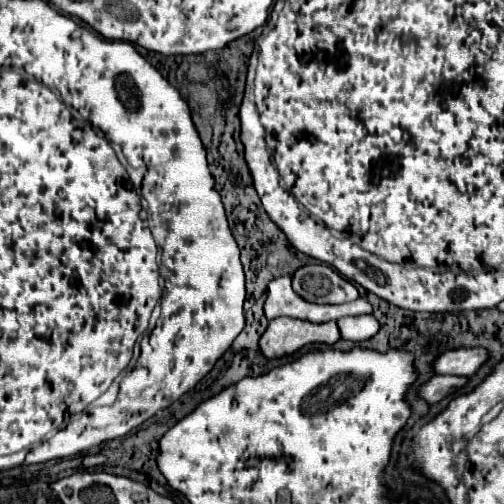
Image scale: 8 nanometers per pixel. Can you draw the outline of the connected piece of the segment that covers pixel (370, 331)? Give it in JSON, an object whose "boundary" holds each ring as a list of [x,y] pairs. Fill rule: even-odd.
{"boundary":[[[372,314],[370,316],[348,316],[348,318],[338,320],[338,328],[344,340],[360,342],[360,340],[372,338],[380,330],[380,324]]]}

